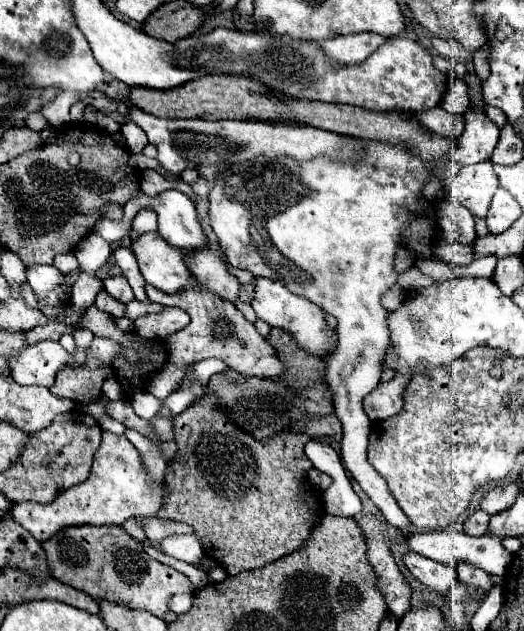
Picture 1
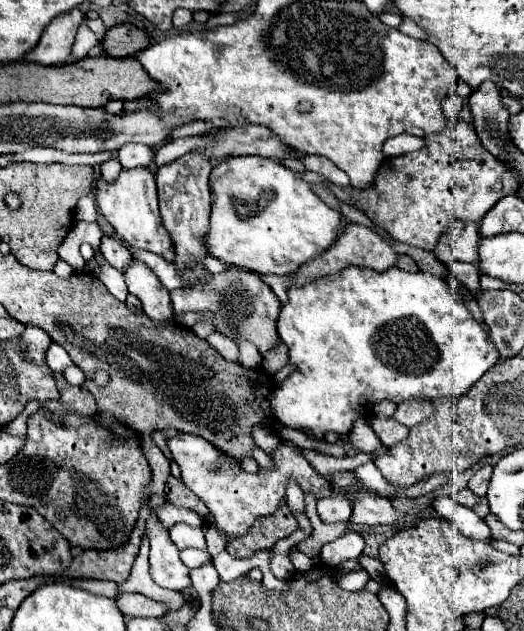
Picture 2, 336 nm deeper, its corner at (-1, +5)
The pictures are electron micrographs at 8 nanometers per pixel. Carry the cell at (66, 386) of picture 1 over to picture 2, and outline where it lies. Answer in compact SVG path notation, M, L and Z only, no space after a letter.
M56 375L56 383L58 383L58 391L60 391L60 401L52 401L46 403L46 407L52 413L70 409L76 411L80 415L94 415L96 413L96 401L92 397L90 391L86 391L84 387L72 387L66 383L66 379L62 375Z

